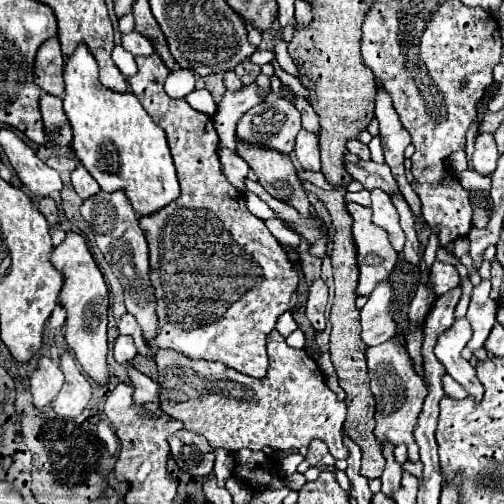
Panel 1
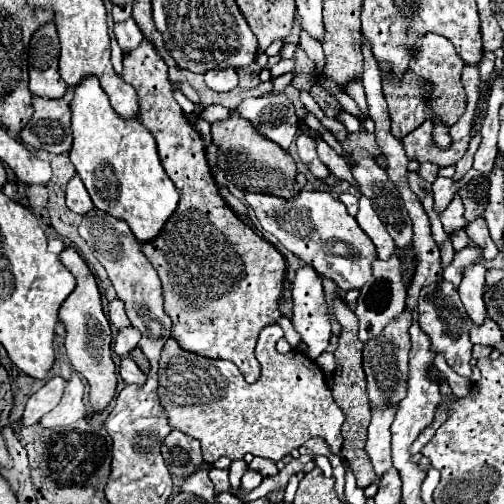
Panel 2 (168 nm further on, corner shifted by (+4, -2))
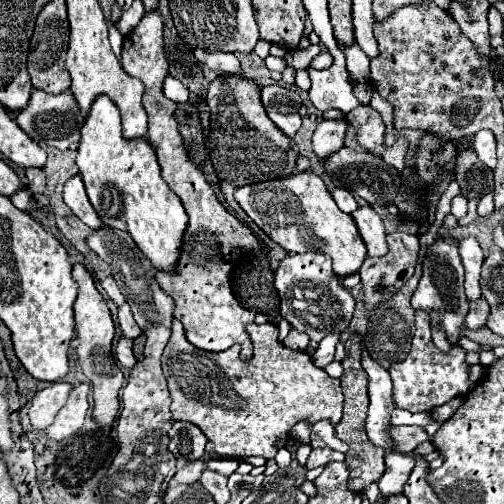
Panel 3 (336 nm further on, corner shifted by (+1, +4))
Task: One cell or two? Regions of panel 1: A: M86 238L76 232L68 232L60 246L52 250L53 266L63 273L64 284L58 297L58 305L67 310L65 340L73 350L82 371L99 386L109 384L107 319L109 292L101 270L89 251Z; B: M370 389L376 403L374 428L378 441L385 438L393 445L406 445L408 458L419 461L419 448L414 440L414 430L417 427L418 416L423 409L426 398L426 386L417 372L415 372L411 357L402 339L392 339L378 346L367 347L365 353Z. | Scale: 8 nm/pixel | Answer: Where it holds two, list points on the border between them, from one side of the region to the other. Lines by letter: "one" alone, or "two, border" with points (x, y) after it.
A: one
B: one

